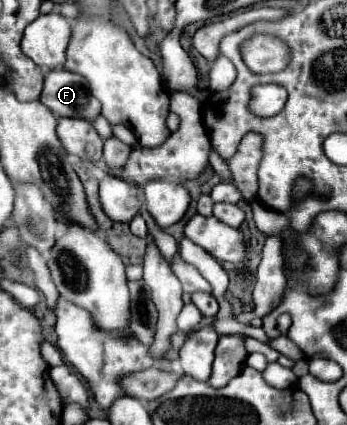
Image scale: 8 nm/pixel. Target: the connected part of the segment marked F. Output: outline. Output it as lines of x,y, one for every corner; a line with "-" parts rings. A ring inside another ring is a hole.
66,69
50,71
44,79
44,89
40,101
56,115
56,117
74,117
94,121
102,105
94,95
90,95
88,81
82,75
72,75

